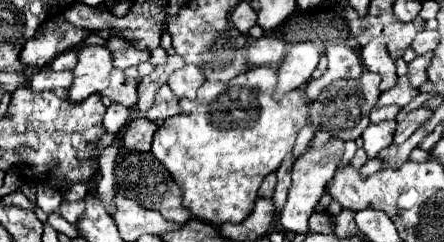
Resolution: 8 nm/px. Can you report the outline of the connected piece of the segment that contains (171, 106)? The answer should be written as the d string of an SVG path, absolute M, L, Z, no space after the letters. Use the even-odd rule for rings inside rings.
M165 84L159 88L159 92L155 94L155 102L151 106L151 110L147 110L143 116L149 118L149 120L163 120L171 114L177 114L179 112L179 106L177 106L177 100L175 94L171 92L171 88Z

